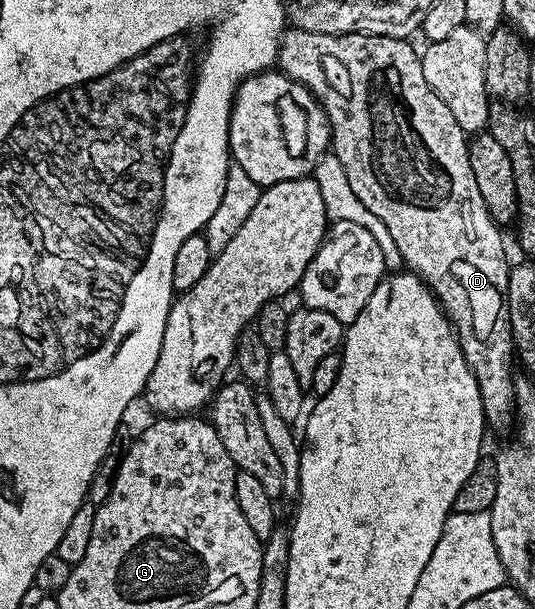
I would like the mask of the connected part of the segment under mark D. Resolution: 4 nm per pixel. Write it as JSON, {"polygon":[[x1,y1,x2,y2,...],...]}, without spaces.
{"polygon":[[296,28,286,29,281,35,281,46,277,50,276,65,280,73,286,74,293,82,302,82,304,86,312,92,317,103,325,109,325,115,329,121,329,132,331,135,331,153,339,158,343,164,343,169,347,174,348,183,351,184,352,191,377,216,383,220,395,245,402,253,404,265,412,273,416,274,437,297,442,310,448,316,449,322,453,325,453,333,456,334,459,344,463,348,463,356,479,384,479,396,483,400,483,412,485,421,490,427,501,430,504,426,512,427,515,422,515,392,513,384,515,373,513,374,513,360,515,364,515,326,509,322,509,271,511,261,505,255,505,242,501,239,499,226,489,214,487,205,483,202,482,193,479,192,475,182,474,173,471,172,471,163,468,156,469,143,467,135,459,124,455,124,455,116,451,116,451,108,435,96,427,84,427,79,423,77,423,64,418,47,413,47,412,41,403,38,392,38,391,36,371,36,370,34,344,34,343,36,327,36,323,32,303,32]]}

